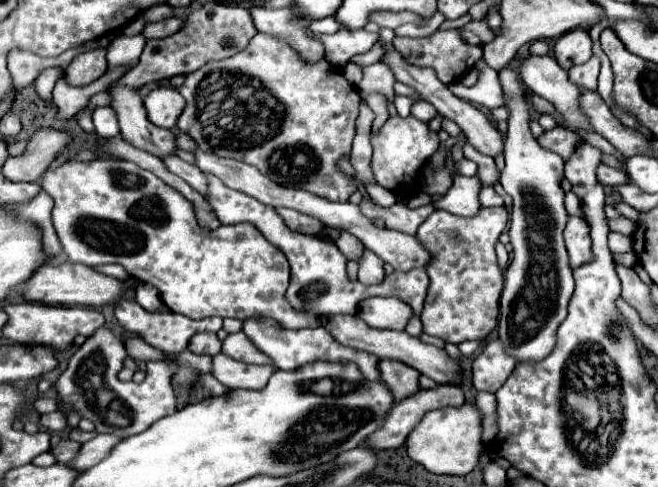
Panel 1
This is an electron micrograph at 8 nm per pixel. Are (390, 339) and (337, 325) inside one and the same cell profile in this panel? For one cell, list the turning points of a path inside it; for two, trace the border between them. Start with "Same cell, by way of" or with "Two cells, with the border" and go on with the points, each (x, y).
Same cell, by way of (364, 337)

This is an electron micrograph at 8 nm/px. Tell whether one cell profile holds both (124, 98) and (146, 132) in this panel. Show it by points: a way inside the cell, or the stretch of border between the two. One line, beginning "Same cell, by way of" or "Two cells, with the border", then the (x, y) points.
Same cell, by way of (141, 125)

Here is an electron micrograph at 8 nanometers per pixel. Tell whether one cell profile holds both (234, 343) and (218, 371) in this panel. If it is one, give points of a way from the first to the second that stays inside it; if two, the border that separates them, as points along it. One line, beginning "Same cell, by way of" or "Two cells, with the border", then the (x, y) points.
Two cells, with the border (221, 353), (226, 354), (227, 356), (234, 358), (235, 360), (240, 360), (241, 362), (256, 365), (269, 365), (274, 367)

